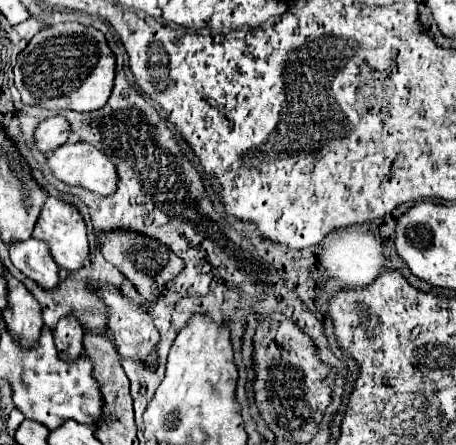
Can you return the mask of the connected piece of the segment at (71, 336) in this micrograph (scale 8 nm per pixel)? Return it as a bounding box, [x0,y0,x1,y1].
[54,316,84,360]

